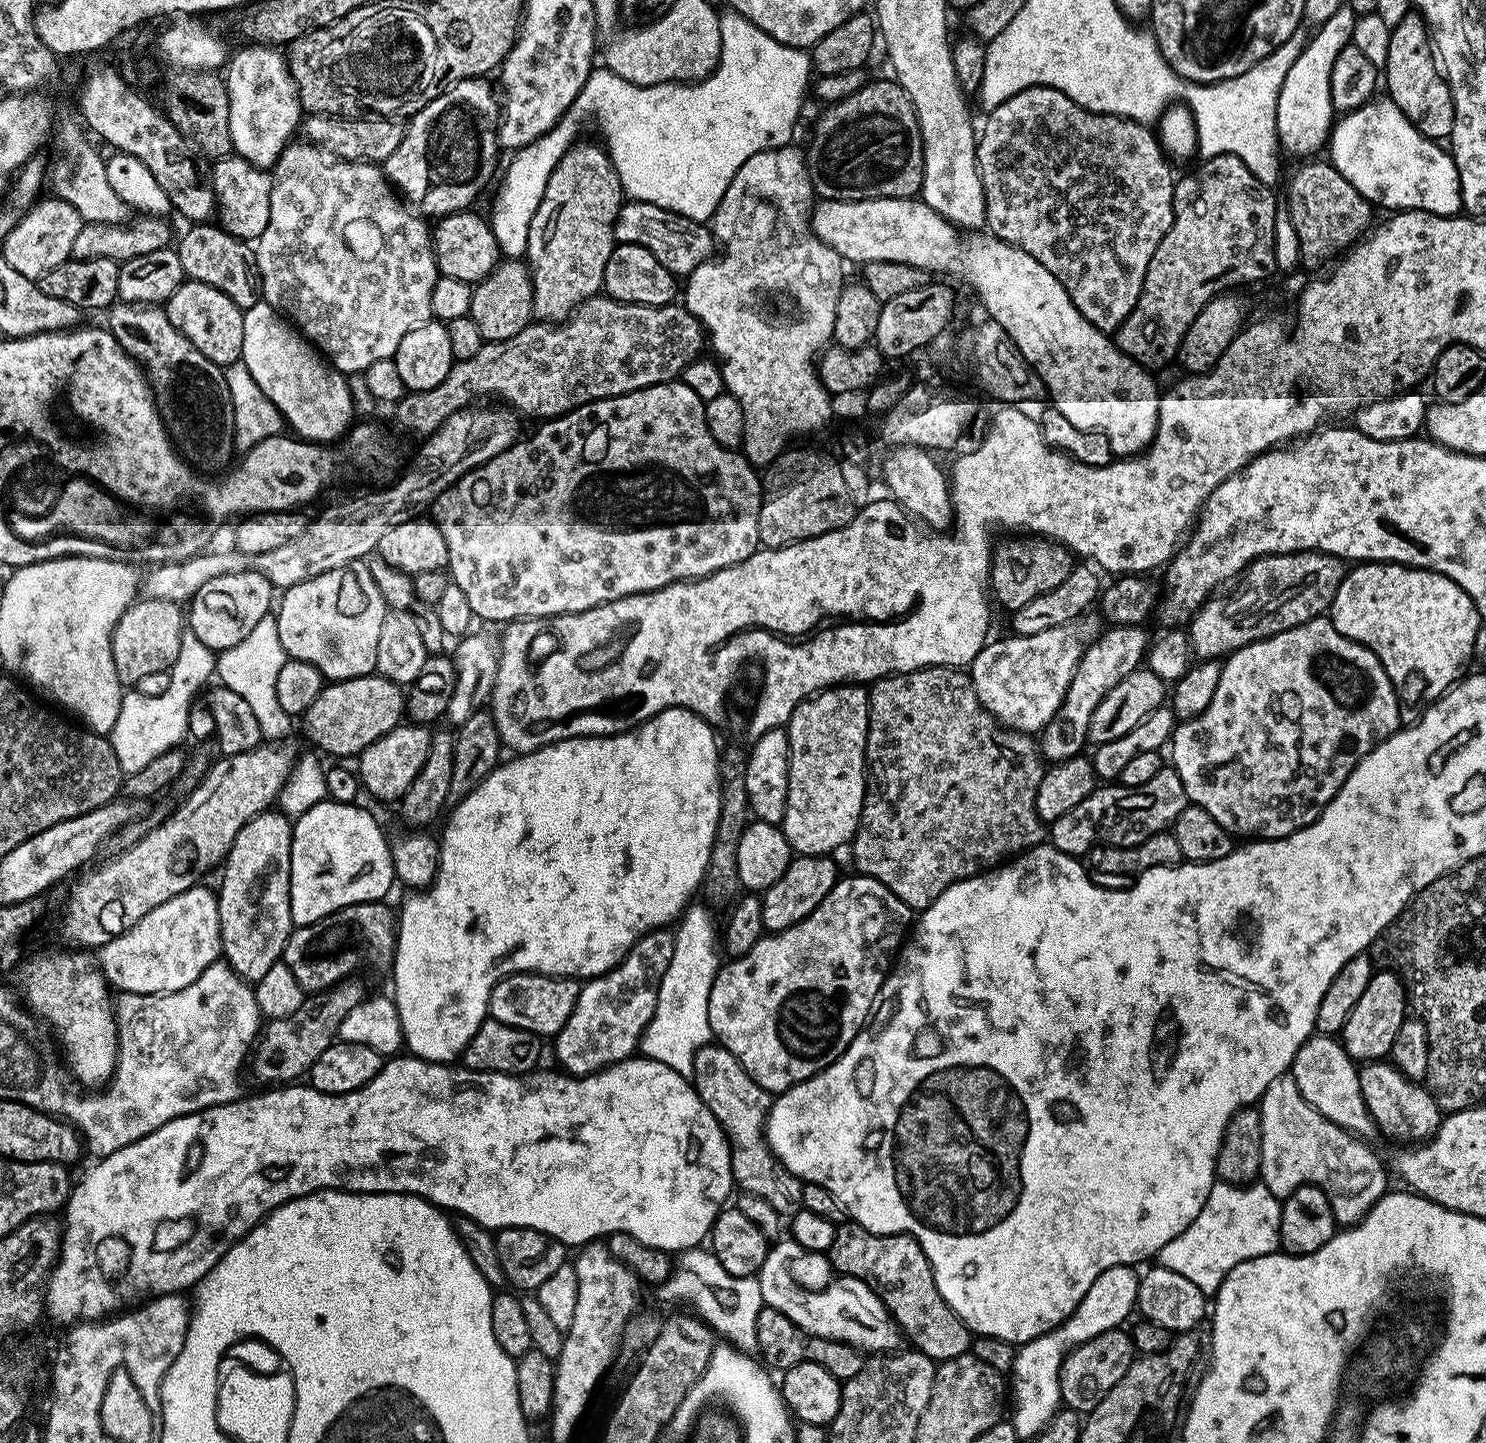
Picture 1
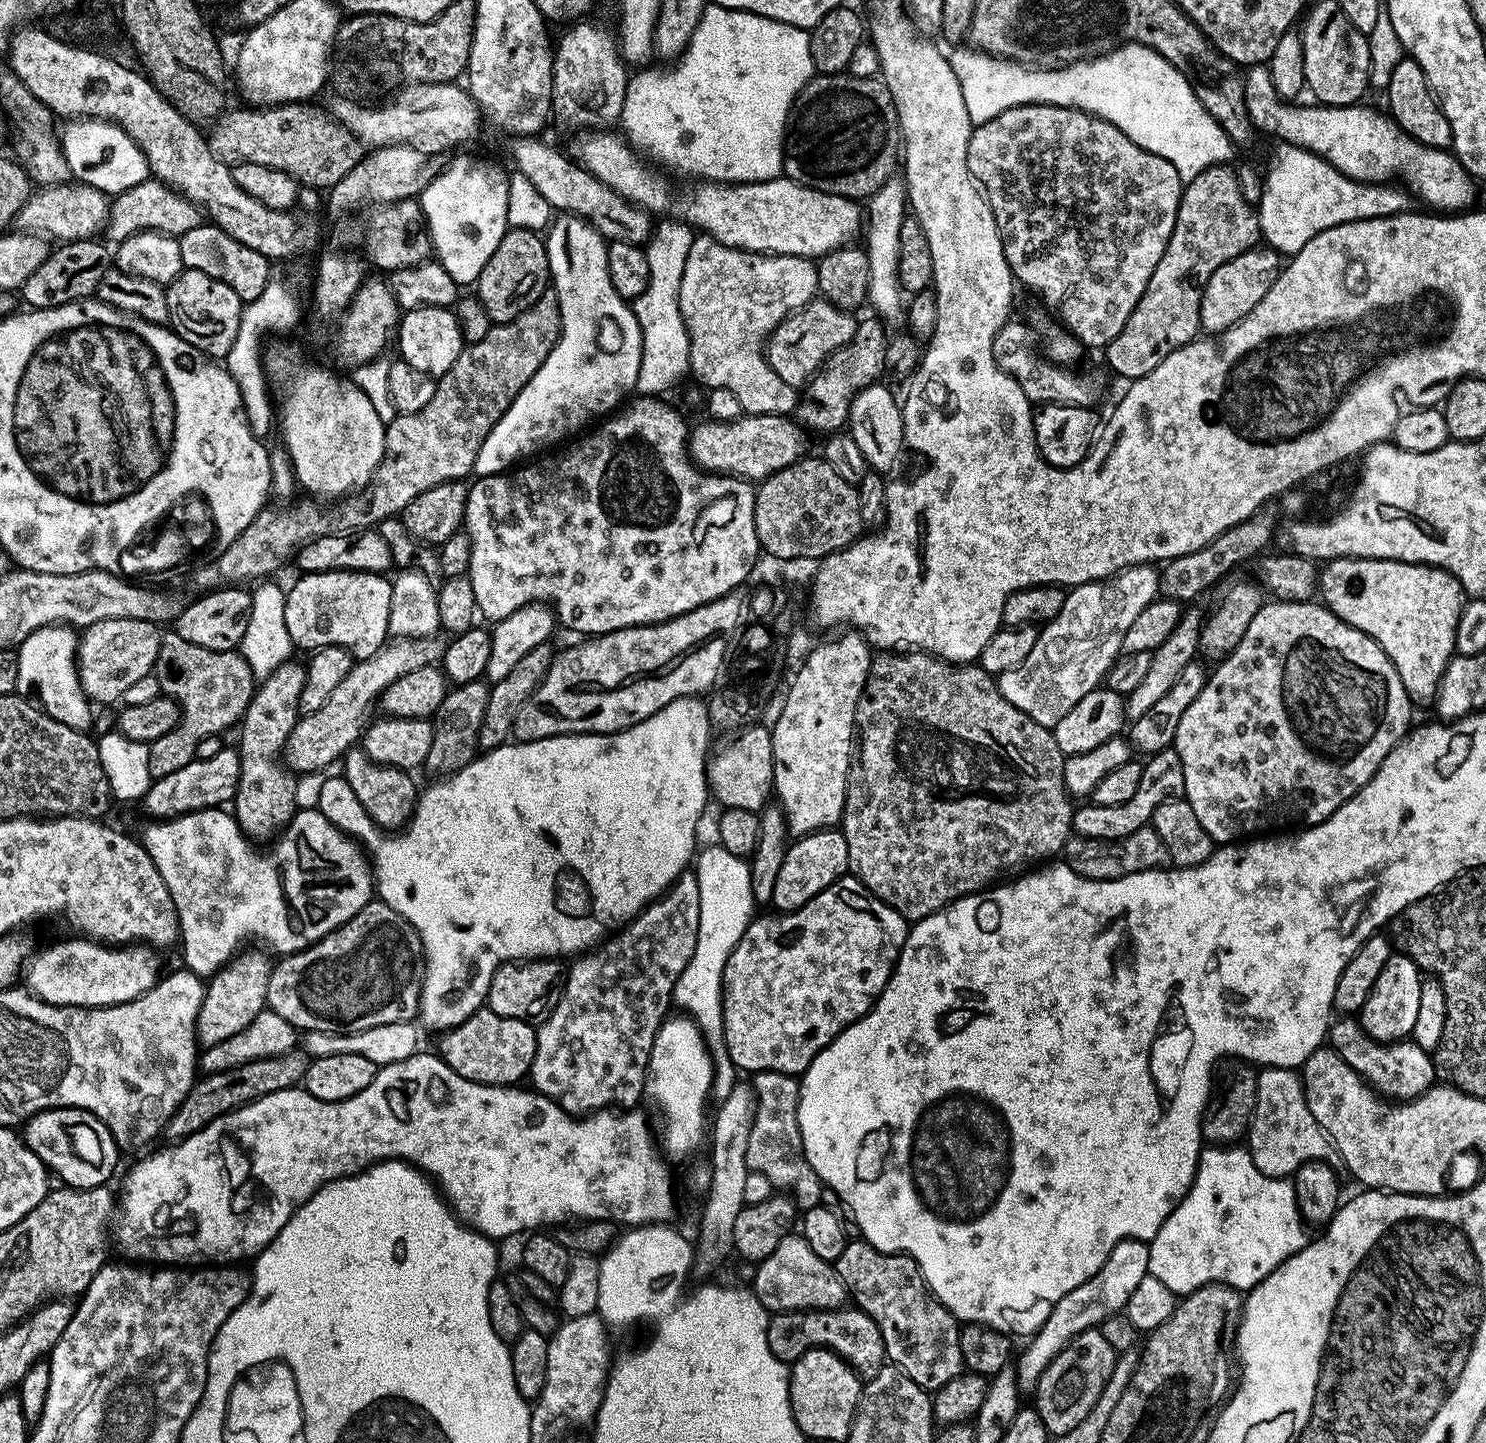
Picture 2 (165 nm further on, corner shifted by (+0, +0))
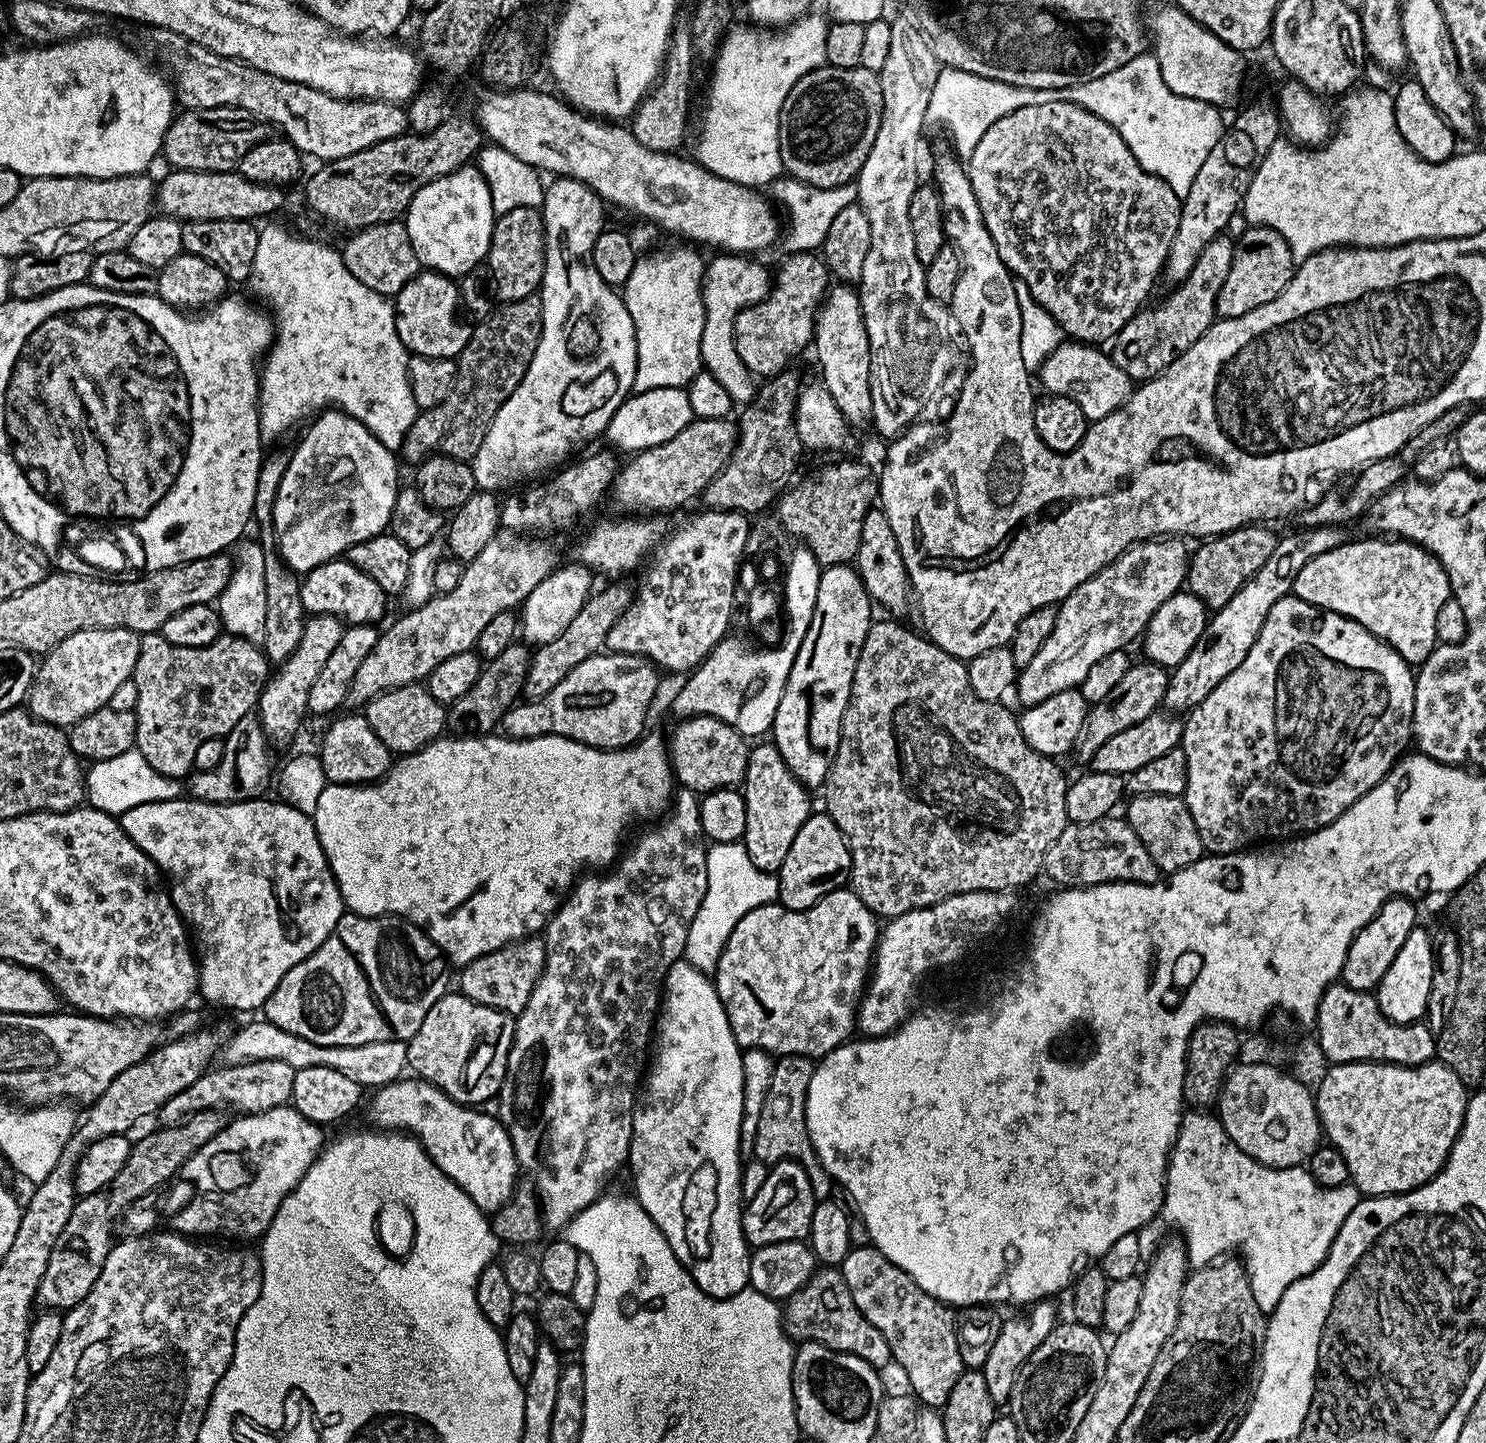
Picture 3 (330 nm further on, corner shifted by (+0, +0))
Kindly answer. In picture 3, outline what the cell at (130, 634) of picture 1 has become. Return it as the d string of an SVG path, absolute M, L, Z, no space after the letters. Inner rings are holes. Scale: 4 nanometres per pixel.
M91 628L70 634L39 661L26 697L27 711L48 724L77 724L94 710L107 706L114 690L132 679L139 649L140 636L128 628Z

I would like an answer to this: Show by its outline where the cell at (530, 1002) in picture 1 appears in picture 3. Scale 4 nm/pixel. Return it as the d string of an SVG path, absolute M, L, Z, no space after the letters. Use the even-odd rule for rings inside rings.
M543 935L526 936L523 940L516 940L490 954L482 954L482 958L463 965L459 969L458 992L482 1006L490 1006L515 1018L522 1010L526 1010L526 1002L530 1002L530 994L534 994L534 986L540 981L545 966L546 946Z

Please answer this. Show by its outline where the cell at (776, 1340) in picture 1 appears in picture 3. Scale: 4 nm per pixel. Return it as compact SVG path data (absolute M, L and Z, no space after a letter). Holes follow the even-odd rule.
M824 1266L813 1272L812 1277L793 1296L789 1296L783 1305L782 1323L784 1333L793 1342L813 1340L836 1352L854 1354L877 1370L884 1370L887 1364L893 1363L892 1351L886 1338L882 1338L882 1334L874 1330L870 1322L866 1322L862 1310L854 1306L854 1298L839 1267Z

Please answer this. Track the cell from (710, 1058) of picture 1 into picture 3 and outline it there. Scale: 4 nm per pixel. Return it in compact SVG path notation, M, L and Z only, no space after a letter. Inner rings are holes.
M781 1056L775 1061L770 1090L766 1094L766 1102L762 1102L758 1134L754 1138L754 1150L751 1155L769 1166L783 1160L797 1160L810 1178L810 1186L817 1201L821 1201L833 1195L834 1181L820 1165L806 1126L806 1098L813 1067L813 1061L806 1056Z

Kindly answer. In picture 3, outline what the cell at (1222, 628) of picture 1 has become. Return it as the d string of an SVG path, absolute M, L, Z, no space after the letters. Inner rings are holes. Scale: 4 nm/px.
M1133 663L1129 666L1122 682L1118 682L1118 686L1114 686L1114 690L1110 690L1110 694L1106 694L1102 702L1089 707L1088 720L1074 752L1078 759L1091 761L1092 755L1098 750L1098 746L1102 746L1102 742L1114 738L1114 734L1122 734L1122 730L1130 730L1134 722L1142 722L1142 718L1146 718L1163 705L1169 673L1158 664L1143 663Z

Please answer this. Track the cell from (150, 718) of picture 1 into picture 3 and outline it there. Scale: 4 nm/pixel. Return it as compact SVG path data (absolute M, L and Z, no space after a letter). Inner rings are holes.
M133 750L118 754L118 758L97 760L87 769L86 800L100 812L119 814L146 802L175 800L181 795L180 784L179 779L158 774L158 770L154 770L154 766L150 766L150 762L146 762L140 752Z

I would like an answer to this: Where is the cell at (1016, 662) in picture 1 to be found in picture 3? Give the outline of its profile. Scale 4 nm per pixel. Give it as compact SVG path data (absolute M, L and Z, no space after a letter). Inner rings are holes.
M1157 538L1141 540L1127 548L1114 562L1110 562L1098 574L1094 574L1082 586L1078 586L1064 600L1060 601L1054 622L1054 630L1046 642L1042 642L1042 650L1034 654L1034 658L1025 668L1019 669L1014 685L1014 696L1021 700L1021 705L1046 702L1046 698L1054 698L1054 694L1062 694L1062 690L1079 688L1080 683L1090 674L1090 666L1111 652L1127 649L1132 639L1139 637L1144 627L1154 618L1154 610L1166 602L1176 592L1185 587L1188 579L1188 562L1190 548L1180 538Z

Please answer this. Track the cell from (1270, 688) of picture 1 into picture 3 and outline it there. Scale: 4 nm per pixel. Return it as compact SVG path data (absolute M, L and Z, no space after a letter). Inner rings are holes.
M1291 594L1274 602L1270 614L1266 614L1262 634L1258 634L1254 646L1250 646L1250 654L1246 654L1242 666L1226 674L1226 678L1222 678L1222 682L1218 682L1218 686L1214 686L1214 690L1210 690L1204 701L1187 713L1184 720L1182 747L1186 754L1188 781L1182 798L1194 818L1194 826L1198 826L1205 853L1239 852L1261 842L1276 842L1281 838L1295 838L1301 834L1316 832L1334 822L1347 808L1354 806L1358 798L1378 786L1378 782L1382 782L1382 778L1396 765L1396 761L1405 755L1404 747L1413 739L1415 689L1416 678L1409 664L1392 647L1367 632L1358 622L1336 612L1327 612L1325 608L1319 608L1310 602L1302 602L1302 598Z

